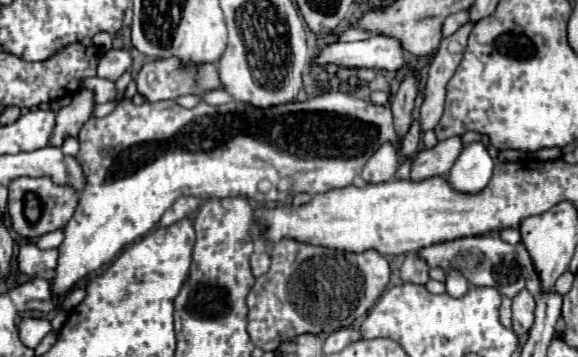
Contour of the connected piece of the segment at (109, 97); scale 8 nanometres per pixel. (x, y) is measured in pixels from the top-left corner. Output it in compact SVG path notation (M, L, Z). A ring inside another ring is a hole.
M97 76L85 79L82 82L82 87L94 92L96 103L106 103L112 101L117 94L115 84L111 80L103 80Z

